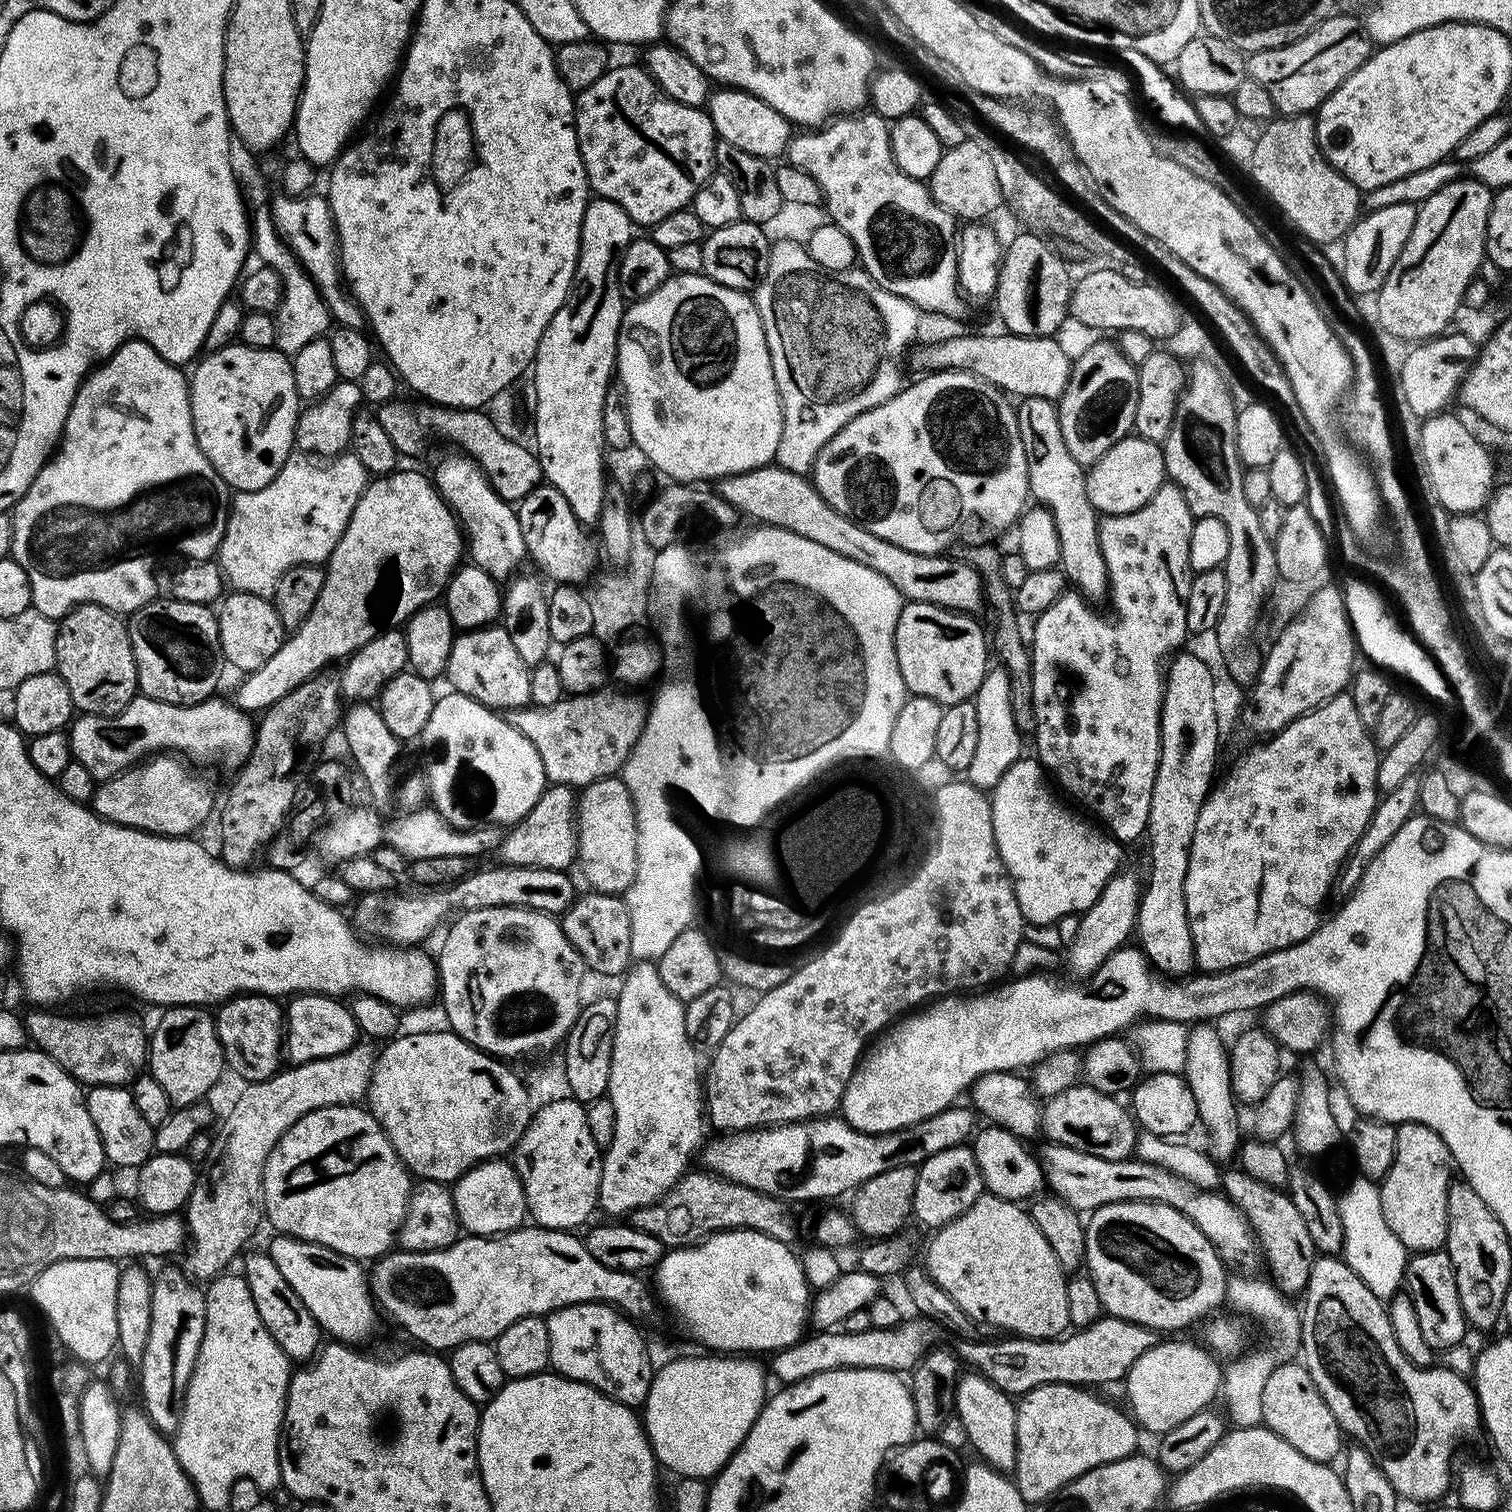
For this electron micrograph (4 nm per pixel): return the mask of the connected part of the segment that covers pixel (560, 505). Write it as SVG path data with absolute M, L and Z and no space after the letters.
M547 482L541 483L527 498L519 501L518 513L527 555L549 581L552 579L557 585L580 586L583 580L591 578L596 568L597 545L593 537L591 540L584 533L587 532L585 525L581 524L574 510L570 510L570 502L562 498L557 488Z

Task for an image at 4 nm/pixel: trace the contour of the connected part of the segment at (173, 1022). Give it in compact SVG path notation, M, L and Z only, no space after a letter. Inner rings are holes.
M172 1006L168 1012L156 1024L156 1029L151 1029L150 1045L148 1052L147 1067L150 1074L166 1090L166 1098L174 1106L192 1106L200 1100L216 1083L220 1080L220 1075L226 1072L224 1062L224 1047L220 1044L220 1039L216 1033L216 1021L213 1013L204 1006Z

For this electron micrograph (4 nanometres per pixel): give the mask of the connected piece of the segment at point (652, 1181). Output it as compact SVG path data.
M636 962L629 967L623 977L620 992L616 996L616 1029L614 1030L614 1046L612 1047L612 1061L610 1062L610 1078L608 1079L608 1091L606 1098L614 1106L614 1138L610 1146L603 1149L600 1165L602 1166L602 1178L600 1179L600 1199L598 1201L601 1209L609 1212L609 1217L620 1218L623 1214L631 1214L635 1208L641 1208L647 1204L655 1204L660 1197L675 1186L680 1177L689 1171L692 1155L697 1155L704 1136L704 1124L706 1128L706 1100L702 1095L702 1064L696 1061L698 1050L690 1042L686 1034L686 1022L684 1021L685 1001L679 1000L670 990L666 990L666 982L662 982L659 967L652 962Z

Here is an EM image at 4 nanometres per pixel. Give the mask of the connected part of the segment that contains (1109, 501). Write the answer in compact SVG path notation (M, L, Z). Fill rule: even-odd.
M1125 434L1086 472L1086 494L1093 508L1104 516L1117 516L1141 508L1166 483L1164 449L1157 441Z

